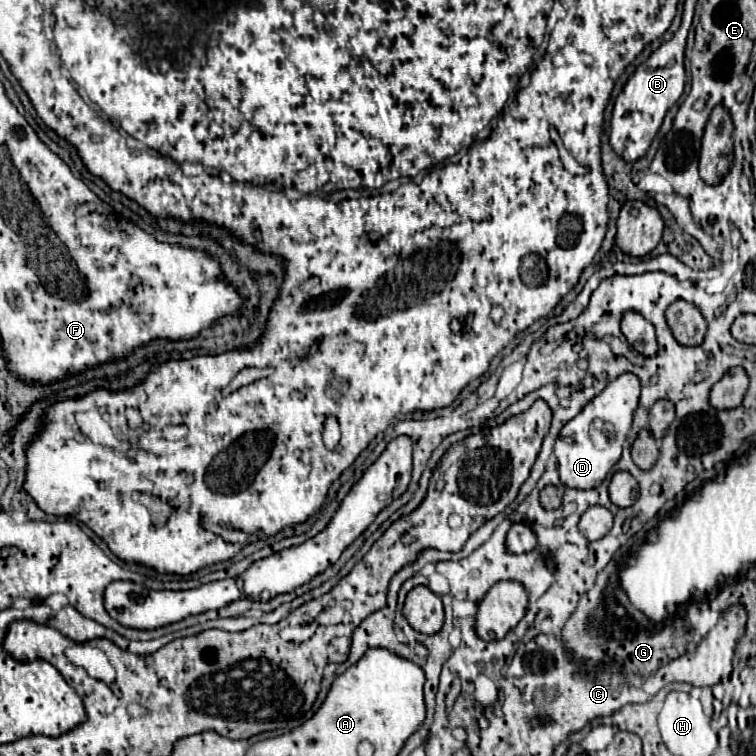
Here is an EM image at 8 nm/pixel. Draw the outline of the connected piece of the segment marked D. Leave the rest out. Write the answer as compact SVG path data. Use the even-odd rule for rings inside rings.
M623 373L611 381L603 393L585 405L585 409L563 425L555 441L555 457L561 483L571 489L595 489L603 483L605 475L619 461L623 443L631 429L633 411L637 409L641 393L641 383L637 375ZM599 421L599 423L595 423Z

